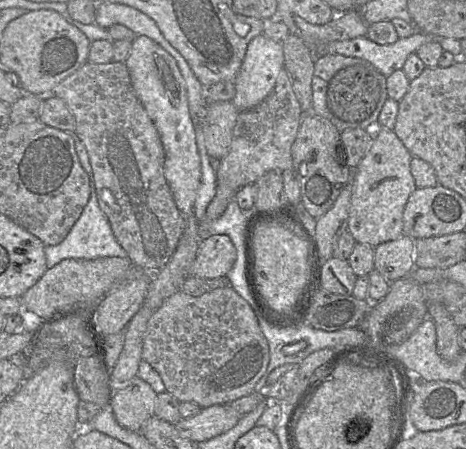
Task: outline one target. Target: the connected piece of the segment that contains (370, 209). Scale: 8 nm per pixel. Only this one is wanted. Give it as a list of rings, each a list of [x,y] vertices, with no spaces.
[[[376,125],[372,143],[359,165],[352,171],[353,192],[349,209],[348,231],[357,243],[373,248],[403,234],[403,212],[410,194],[416,189],[410,172],[412,155],[393,129]]]

